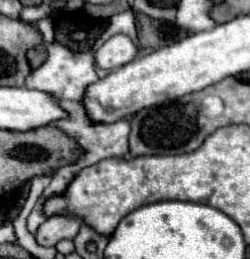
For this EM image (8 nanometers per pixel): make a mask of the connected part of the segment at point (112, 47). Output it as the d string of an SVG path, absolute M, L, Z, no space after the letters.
M116 34L110 40L106 40L102 48L96 52L96 62L100 68L114 70L134 60L136 54L138 54L138 46L132 42L132 38L126 34Z

